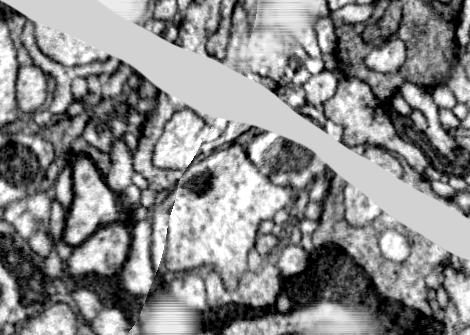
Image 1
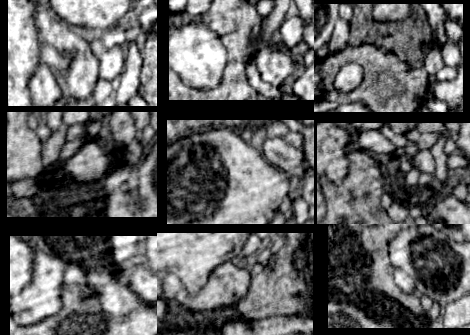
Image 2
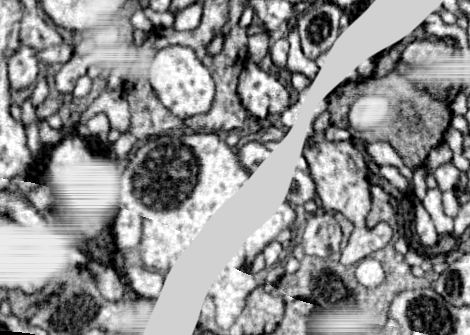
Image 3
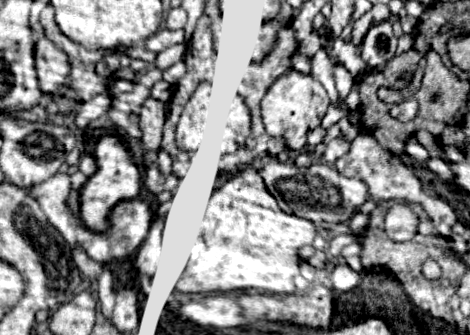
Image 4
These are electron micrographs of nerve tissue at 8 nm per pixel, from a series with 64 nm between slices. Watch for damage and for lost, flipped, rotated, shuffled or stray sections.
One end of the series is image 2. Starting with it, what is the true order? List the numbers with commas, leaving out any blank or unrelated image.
2, 3, 1, 4

